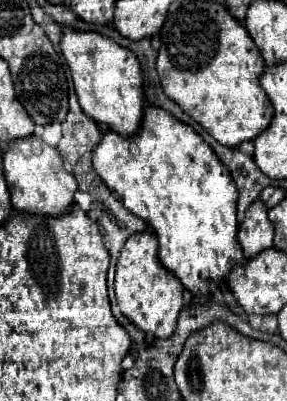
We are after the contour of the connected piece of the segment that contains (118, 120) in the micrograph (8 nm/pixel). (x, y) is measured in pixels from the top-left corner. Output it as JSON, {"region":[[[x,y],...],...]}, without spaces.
{"region":[[[66,29],[62,35],[62,55],[72,71],[78,103],[82,111],[96,123],[106,125],[118,135],[136,135],[144,115],[144,83],[142,69],[130,49],[98,33],[80,33]]]}

